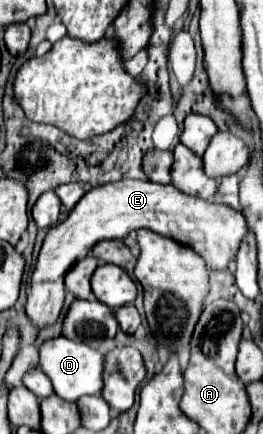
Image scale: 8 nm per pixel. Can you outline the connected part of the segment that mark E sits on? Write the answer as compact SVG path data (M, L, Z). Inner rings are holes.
M119 180L91 188L87 196L83 196L83 200L79 200L79 204L69 212L69 216L53 226L43 240L39 266L35 266L27 296L27 316L33 320L33 324L43 328L59 318L65 300L63 278L67 270L77 260L85 258L97 242L113 238L121 240L129 236L131 230L141 228L191 246L213 270L225 270L229 262L235 260L239 244L247 234L247 222L241 212L235 212L235 208L187 196L171 184L163 186L151 180Z

